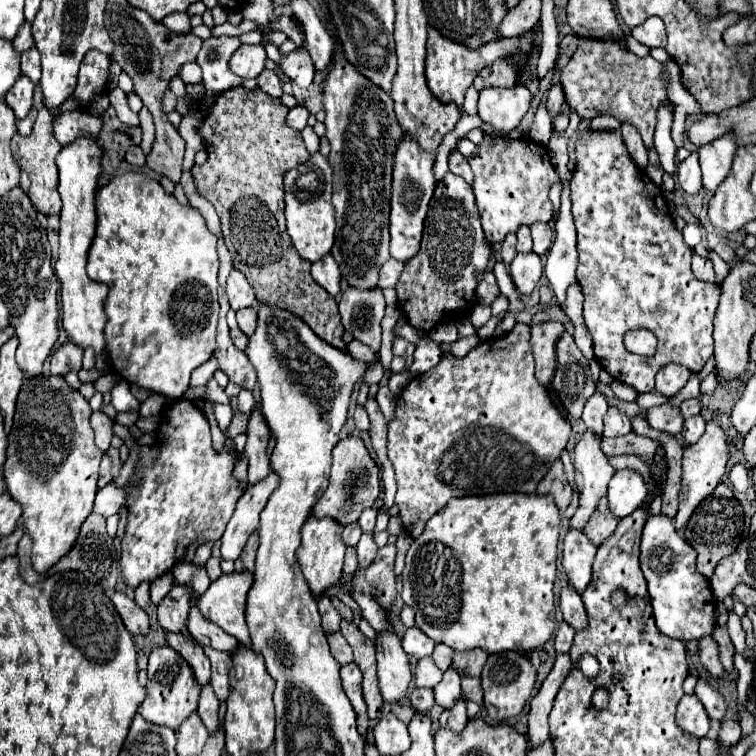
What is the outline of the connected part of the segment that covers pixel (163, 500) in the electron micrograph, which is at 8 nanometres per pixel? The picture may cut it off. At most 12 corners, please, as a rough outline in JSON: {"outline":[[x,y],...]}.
{"outline":[[188,399],[128,481],[126,585],[218,541],[244,493]]}

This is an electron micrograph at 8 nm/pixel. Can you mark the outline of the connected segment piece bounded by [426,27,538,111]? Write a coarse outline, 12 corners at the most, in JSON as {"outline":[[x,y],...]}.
{"outline":[[428,29],[426,79],[440,103],[456,103],[482,67],[520,53],[538,37],[500,39],[478,49],[444,43]]}

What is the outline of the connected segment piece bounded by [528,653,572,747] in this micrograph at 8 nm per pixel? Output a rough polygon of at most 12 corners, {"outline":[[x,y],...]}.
{"outline":[[558,653],[552,671],[530,703],[532,747],[548,735],[548,713],[572,669],[568,653]]}

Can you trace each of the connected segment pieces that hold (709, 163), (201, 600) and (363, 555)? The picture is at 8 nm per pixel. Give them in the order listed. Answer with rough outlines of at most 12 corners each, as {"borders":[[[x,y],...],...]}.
{"borders":[[[724,135],[698,149],[702,187],[714,193],[732,167],[736,143]],[[248,571],[222,575],[198,597],[198,609],[244,647]],[[362,533],[356,551],[358,567],[370,567],[378,545],[372,533]]]}

